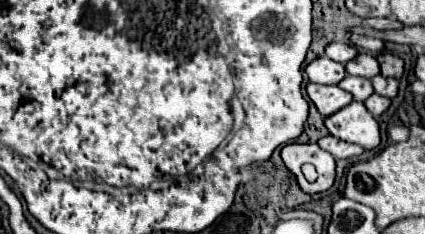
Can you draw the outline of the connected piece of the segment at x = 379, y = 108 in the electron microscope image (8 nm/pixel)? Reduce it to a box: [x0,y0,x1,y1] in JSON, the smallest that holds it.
[365,94,391,118]

